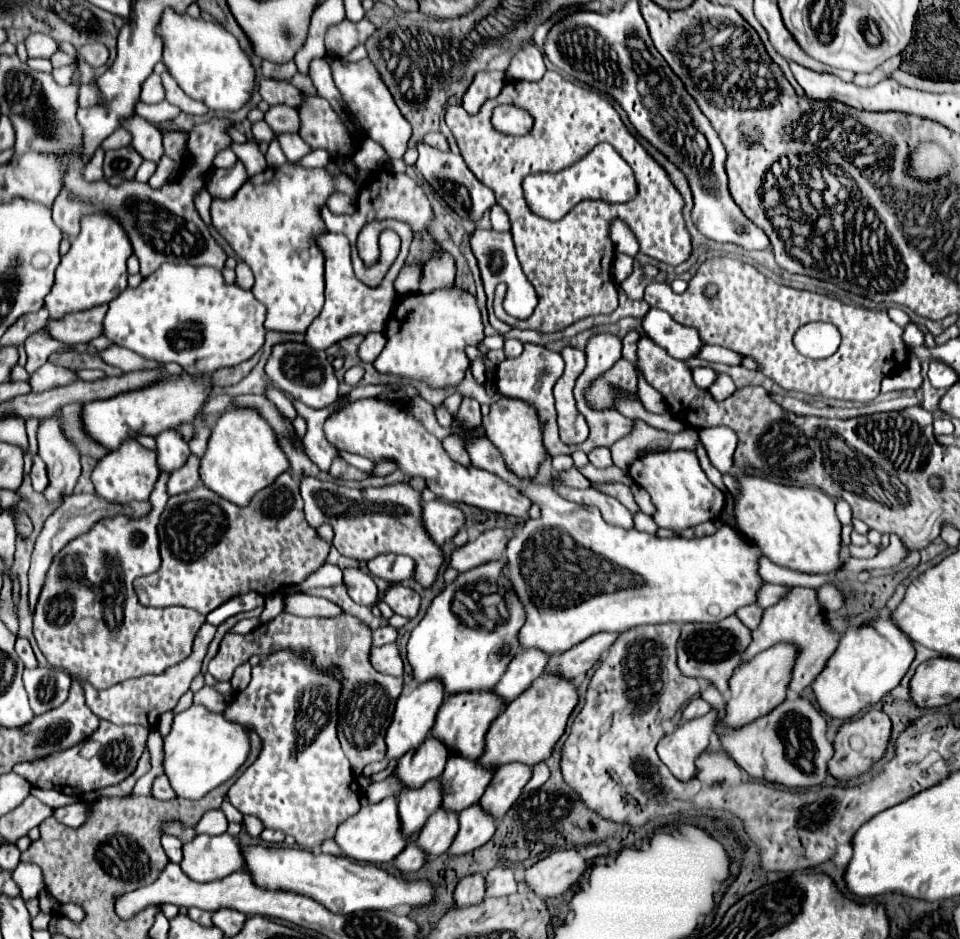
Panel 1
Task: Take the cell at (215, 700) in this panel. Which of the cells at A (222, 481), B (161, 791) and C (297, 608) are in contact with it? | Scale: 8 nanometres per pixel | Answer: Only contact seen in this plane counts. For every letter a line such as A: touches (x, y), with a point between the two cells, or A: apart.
A: apart
B: apart
C: apart

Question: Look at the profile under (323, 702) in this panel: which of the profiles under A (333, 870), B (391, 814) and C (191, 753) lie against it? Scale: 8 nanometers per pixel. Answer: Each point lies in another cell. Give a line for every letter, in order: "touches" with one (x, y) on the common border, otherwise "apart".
A: touches (308, 848)
B: touches (344, 821)
C: touches (235, 722)

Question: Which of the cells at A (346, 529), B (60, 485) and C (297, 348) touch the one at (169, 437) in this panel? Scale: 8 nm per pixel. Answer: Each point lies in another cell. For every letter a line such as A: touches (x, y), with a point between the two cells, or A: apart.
A: apart
B: apart
C: apart

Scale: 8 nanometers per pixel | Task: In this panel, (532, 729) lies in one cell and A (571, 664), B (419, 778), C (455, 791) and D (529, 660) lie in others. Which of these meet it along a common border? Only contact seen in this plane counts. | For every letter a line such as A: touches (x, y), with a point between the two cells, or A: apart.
A: touches (560, 676)
B: apart
C: touches (480, 763)
D: touches (525, 690)

